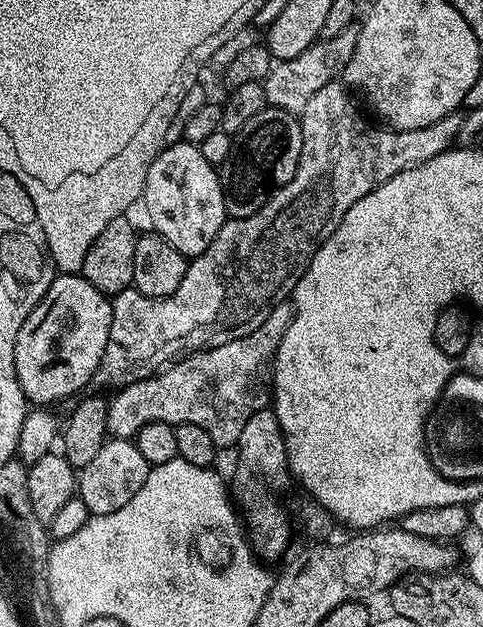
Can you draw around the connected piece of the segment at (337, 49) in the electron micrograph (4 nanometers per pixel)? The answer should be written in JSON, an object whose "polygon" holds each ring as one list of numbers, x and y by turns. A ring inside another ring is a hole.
{"polygon":[[350,26,345,28,345,32,337,32,337,36,332,38,320,37,319,41,305,48,305,52,301,52,301,56,293,60,275,62,267,78,262,81,267,105,288,110,296,116,302,114,305,104,309,104,309,99,316,92,321,92,325,84,336,81,342,75,353,56,353,48,357,48,358,35,359,26]]}

